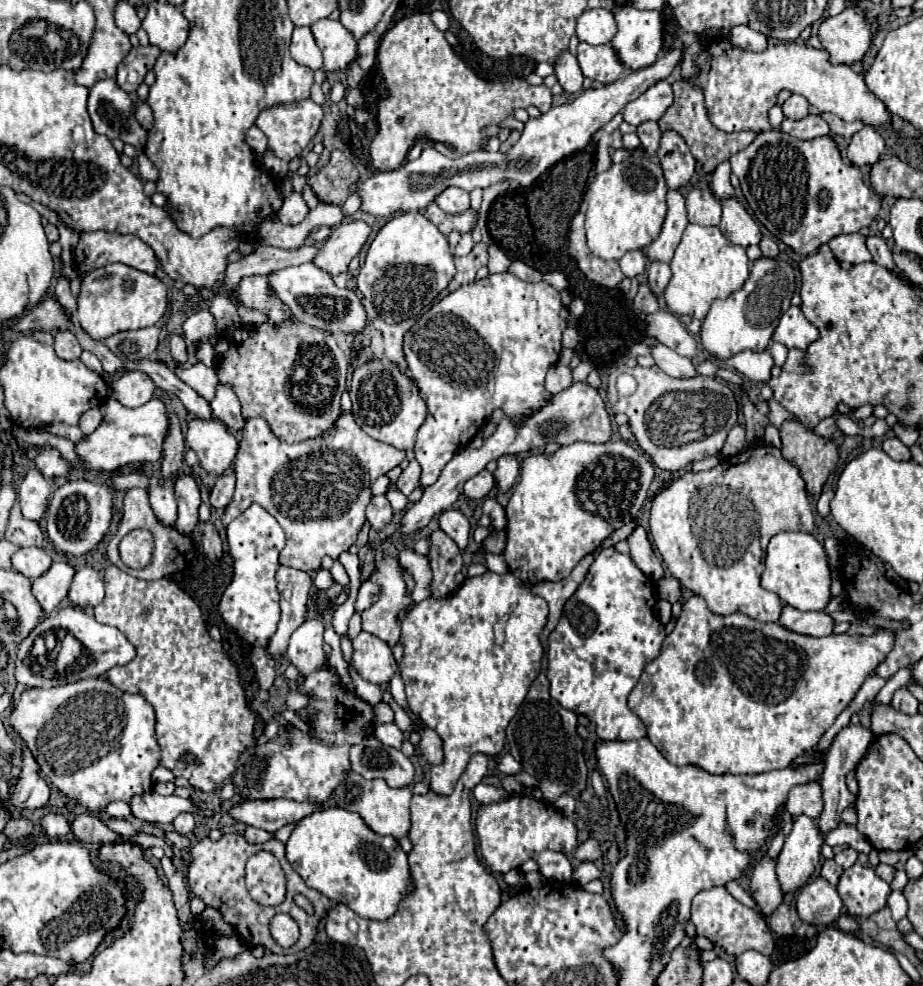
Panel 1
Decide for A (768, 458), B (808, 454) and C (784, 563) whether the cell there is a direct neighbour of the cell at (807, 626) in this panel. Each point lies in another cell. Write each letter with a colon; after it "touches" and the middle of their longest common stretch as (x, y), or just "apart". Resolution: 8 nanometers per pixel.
A: touches (780, 612)
B: apart
C: touches (802, 610)

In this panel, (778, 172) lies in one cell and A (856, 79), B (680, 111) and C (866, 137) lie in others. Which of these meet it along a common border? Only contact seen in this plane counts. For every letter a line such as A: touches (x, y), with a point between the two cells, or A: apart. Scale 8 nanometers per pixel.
A: touches (764, 130)
B: touches (744, 148)
C: touches (856, 165)

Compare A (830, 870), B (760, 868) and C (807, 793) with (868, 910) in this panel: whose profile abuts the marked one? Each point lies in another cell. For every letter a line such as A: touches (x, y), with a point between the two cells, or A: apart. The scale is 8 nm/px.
A: touches (839, 877)
B: apart
C: apart

